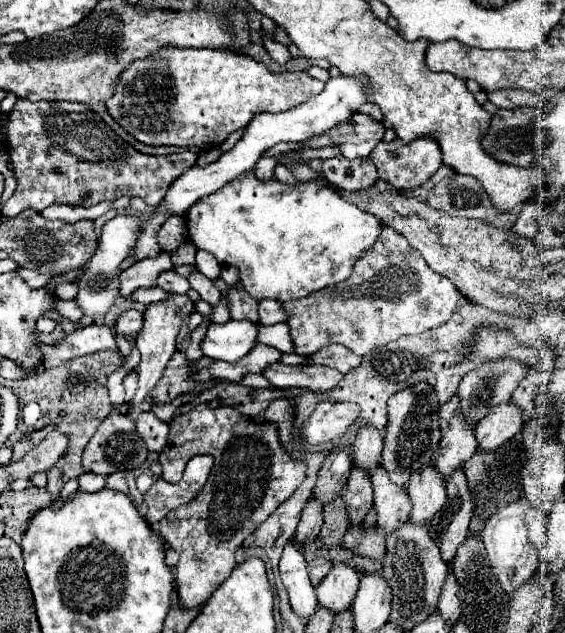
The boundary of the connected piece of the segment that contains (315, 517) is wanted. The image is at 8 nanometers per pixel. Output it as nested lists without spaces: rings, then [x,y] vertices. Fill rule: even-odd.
[[[312,496],[308,498],[302,510],[302,518],[296,530],[296,542],[304,544],[306,540],[312,540],[314,536],[318,536],[320,528],[322,528],[322,504]]]

